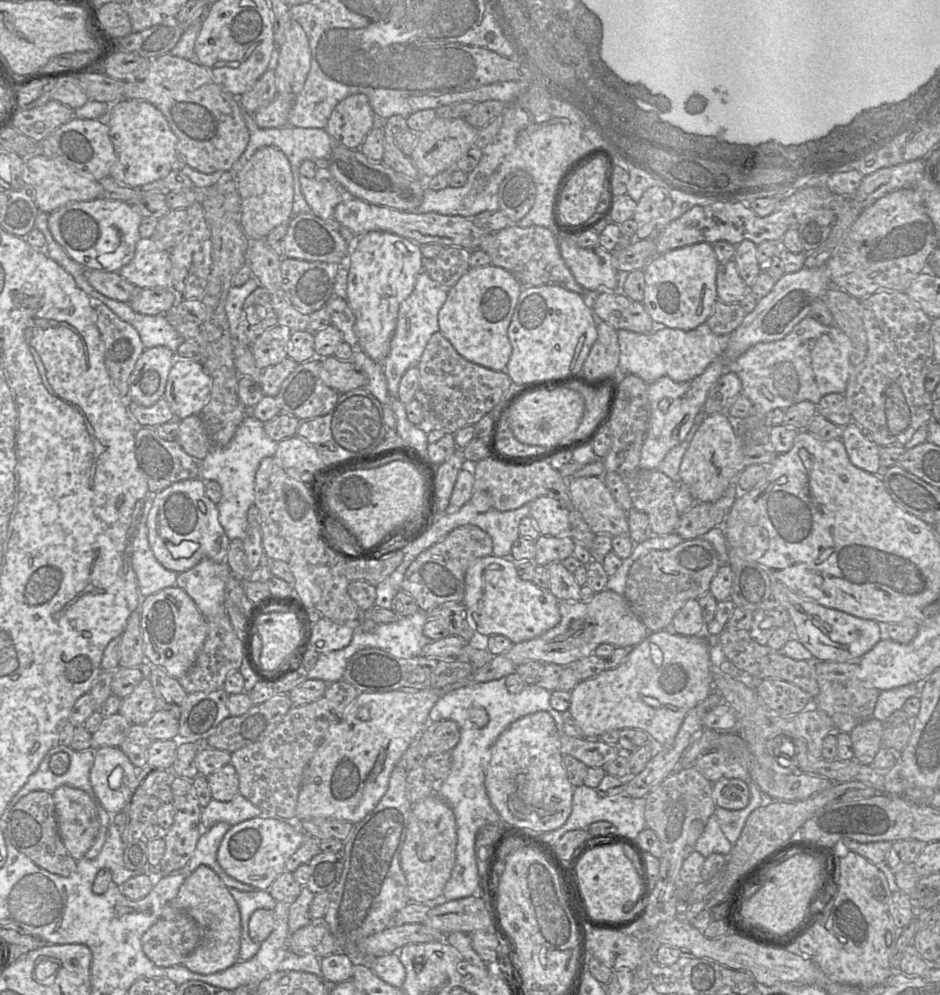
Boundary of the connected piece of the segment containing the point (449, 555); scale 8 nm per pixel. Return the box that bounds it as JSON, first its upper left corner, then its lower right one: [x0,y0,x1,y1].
[401,524,493,612]

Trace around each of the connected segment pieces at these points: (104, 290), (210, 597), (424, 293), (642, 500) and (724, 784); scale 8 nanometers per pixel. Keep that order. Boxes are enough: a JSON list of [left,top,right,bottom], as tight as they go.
[[84,268,139,303],[176,558,229,618],[381,270,448,398],[618,467,680,535],[712,778,750,810]]

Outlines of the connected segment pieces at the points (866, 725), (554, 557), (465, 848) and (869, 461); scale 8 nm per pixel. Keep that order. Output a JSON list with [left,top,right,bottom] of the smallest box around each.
[[850,717,884,765],[533,536,575,566],[429,678,563,901],[841,421,880,474]]

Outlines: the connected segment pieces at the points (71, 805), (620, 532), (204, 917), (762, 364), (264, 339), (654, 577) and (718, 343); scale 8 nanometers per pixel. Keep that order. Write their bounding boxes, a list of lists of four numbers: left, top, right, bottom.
[[52,786,99,859],[567,477,629,536],[174,865,241,975],[727,315,851,413],[250,324,292,370],[624,537,721,633],[617,322,729,384]]

